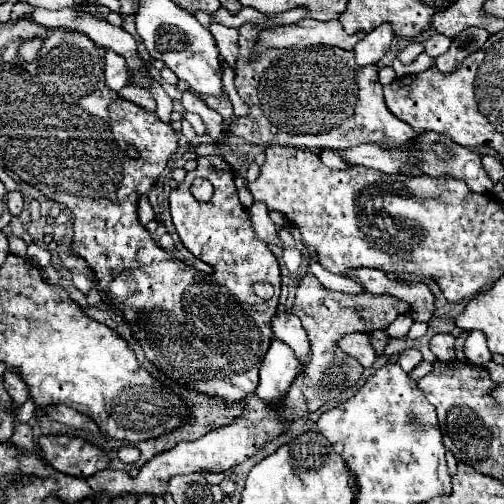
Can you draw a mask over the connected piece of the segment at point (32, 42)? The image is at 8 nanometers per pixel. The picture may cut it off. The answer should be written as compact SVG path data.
M29 39L29 41L25 41L23 43L23 47L19 49L19 57L23 59L23 61L33 61L35 59L35 55L37 55L37 49L43 45L43 39Z

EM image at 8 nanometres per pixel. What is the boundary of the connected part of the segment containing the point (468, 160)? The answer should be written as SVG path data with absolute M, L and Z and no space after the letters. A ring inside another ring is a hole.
M421 133L419 139L415 139L415 147L419 151L427 151L427 167L417 167L421 173L429 175L451 175L459 177L477 193L491 193L491 179L487 179L487 173L481 165L481 157L473 153L467 147L459 147L447 135L435 135L435 133Z

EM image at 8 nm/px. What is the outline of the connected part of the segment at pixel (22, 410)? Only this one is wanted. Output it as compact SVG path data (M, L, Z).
M29 399L23 407L19 407L19 409L17 409L15 419L17 419L17 421L21 421L21 423L27 423L27 421L33 417L33 413L35 413L35 403Z

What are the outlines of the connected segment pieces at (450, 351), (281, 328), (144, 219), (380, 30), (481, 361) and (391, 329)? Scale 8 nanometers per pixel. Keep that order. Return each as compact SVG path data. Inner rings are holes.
M437 333L435 337L431 337L431 351L443 363L455 361L455 337L447 333Z
M291 311L277 313L271 321L271 329L277 339L283 339L285 343L289 343L289 347L295 351L299 363L307 361L307 355L309 355L307 333L301 325L301 319L295 313L291 313Z
M141 195L139 201L137 201L137 217L139 217L141 225L147 225L151 219L155 219L155 213L153 213L153 207L149 205L149 201L147 201L147 195Z
M375 27L371 33L367 33L357 45L355 45L355 61L359 67L375 65L387 51L395 35L391 35L391 27Z
M473 331L469 337L467 337L467 341L465 341L465 345L463 345L463 353L465 353L465 357L471 361L471 363L475 363L475 365L485 365L489 359L491 359L491 353L487 351L487 343L485 343L487 339L485 339L485 335L481 333L481 331Z
M409 314L398 316L395 321L387 327L386 331L388 336L391 338L403 337L407 334L413 322L414 321Z

